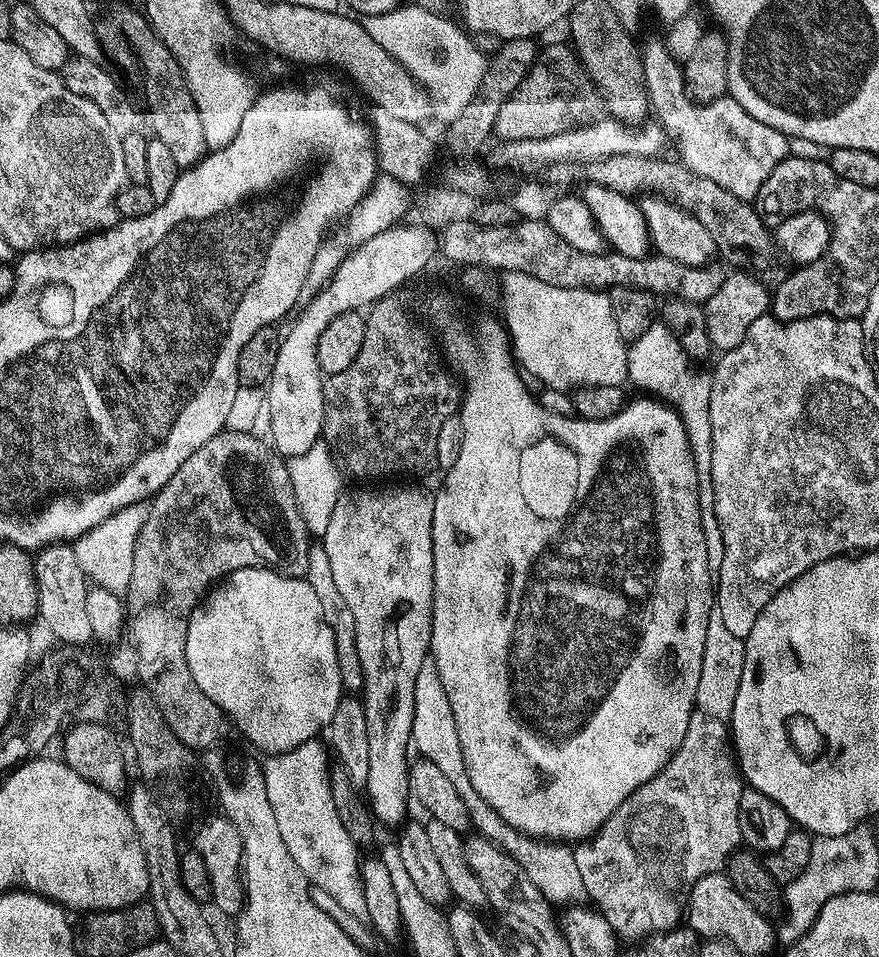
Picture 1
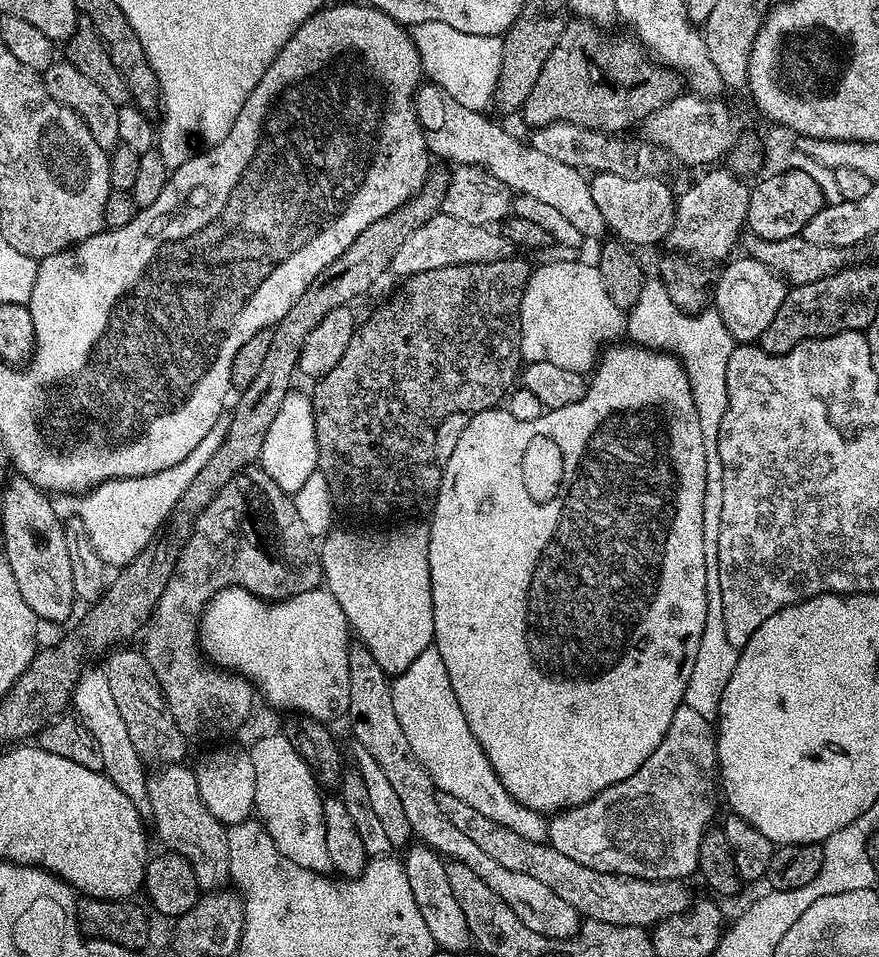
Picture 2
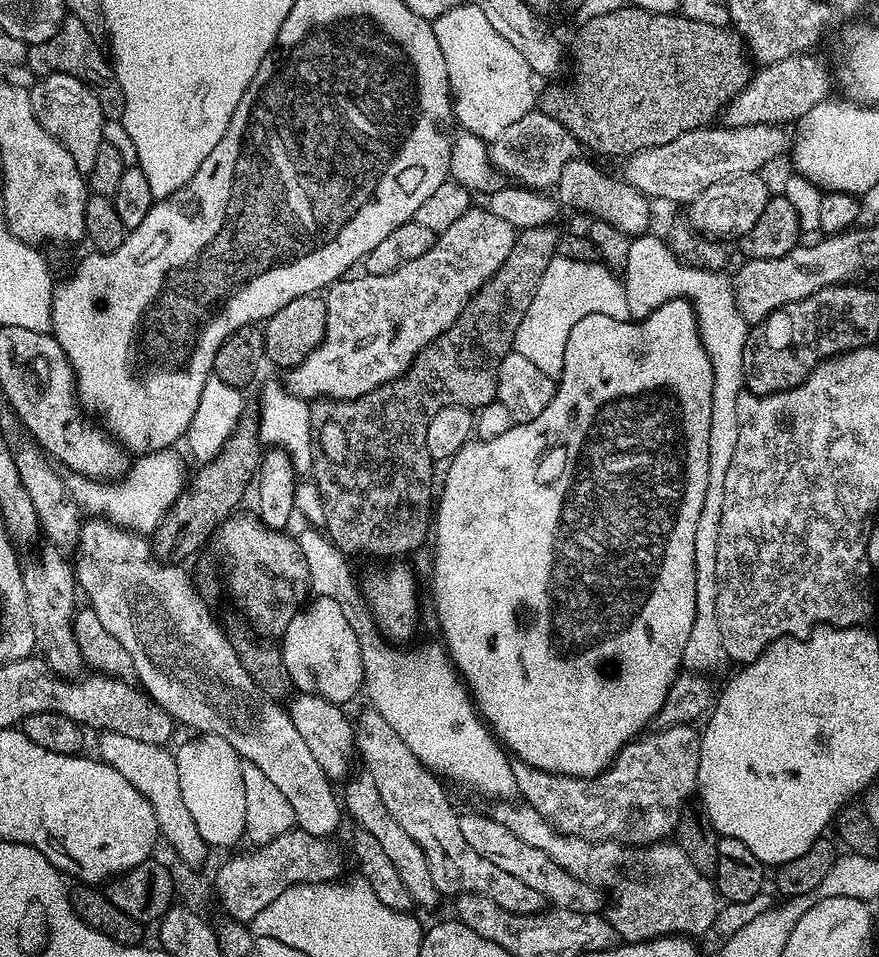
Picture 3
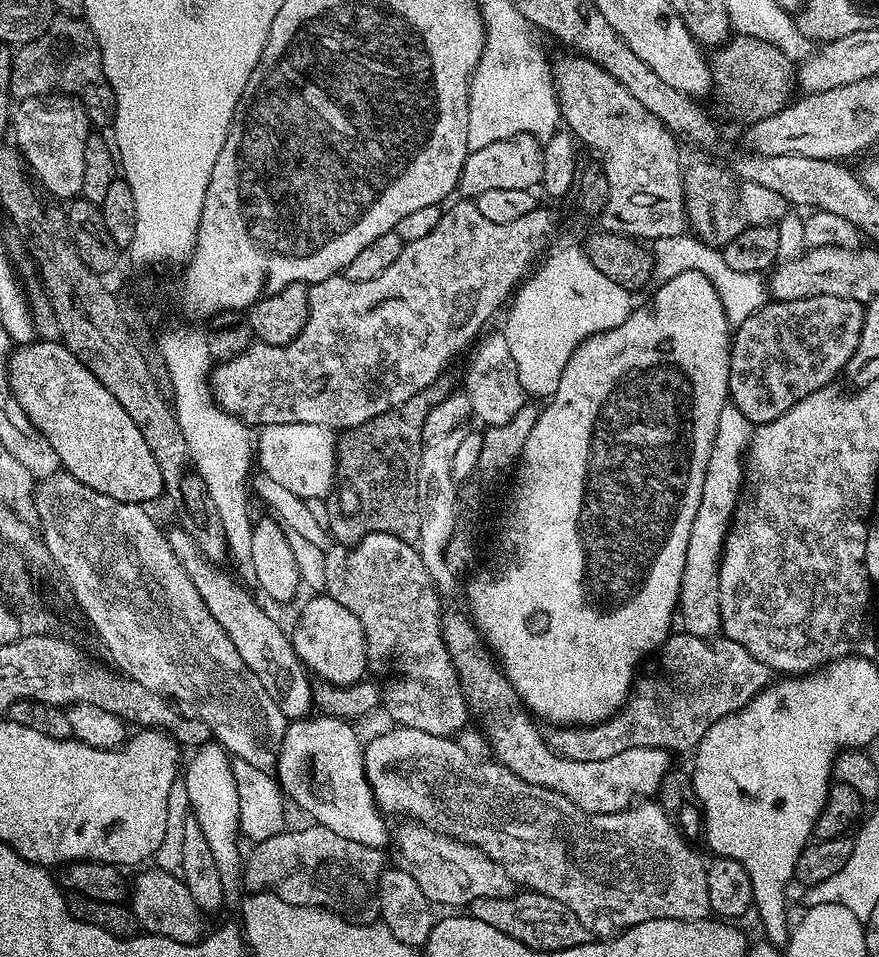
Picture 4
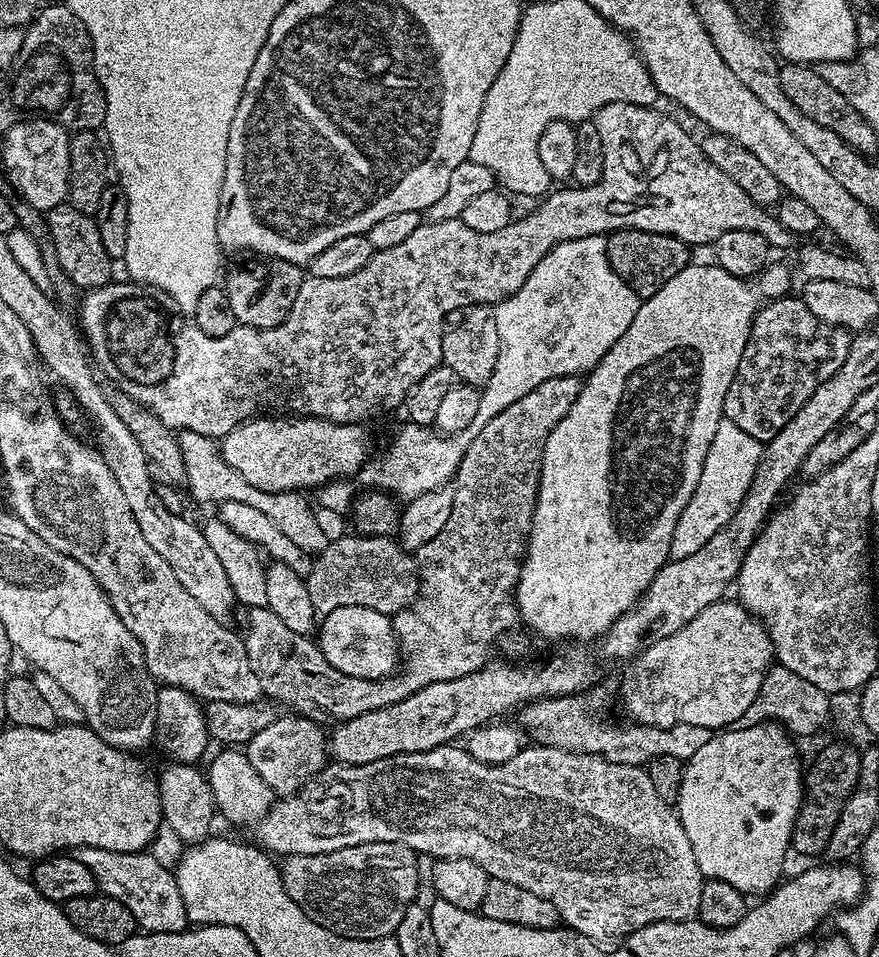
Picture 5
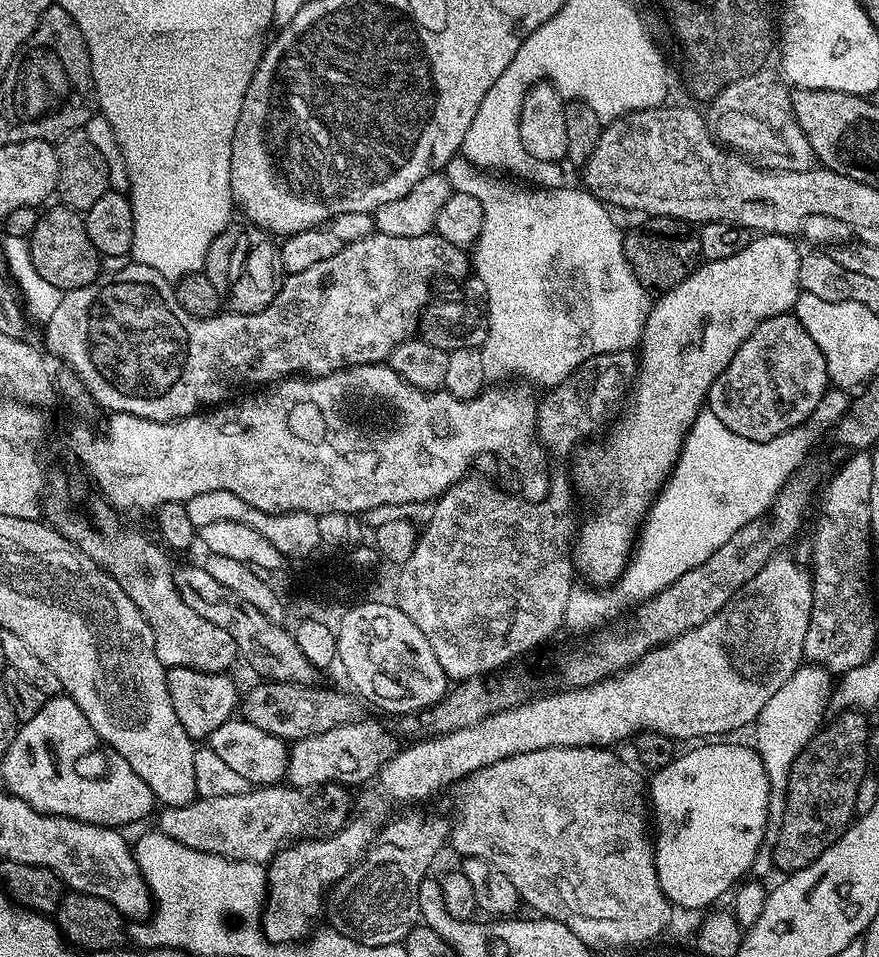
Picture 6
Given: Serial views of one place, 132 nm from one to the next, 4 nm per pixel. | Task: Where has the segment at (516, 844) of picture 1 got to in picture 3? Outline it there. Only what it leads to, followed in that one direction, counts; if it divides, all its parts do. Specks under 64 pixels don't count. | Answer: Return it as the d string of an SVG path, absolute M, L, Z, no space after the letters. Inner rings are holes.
M376 641L361 643L363 691L366 696L368 692L371 711L382 714L390 730L396 731L412 753L445 781L465 784L478 795L489 796L492 802L511 801L517 795L513 761L478 717L447 651L436 644L418 652L395 652L391 647L381 650Z

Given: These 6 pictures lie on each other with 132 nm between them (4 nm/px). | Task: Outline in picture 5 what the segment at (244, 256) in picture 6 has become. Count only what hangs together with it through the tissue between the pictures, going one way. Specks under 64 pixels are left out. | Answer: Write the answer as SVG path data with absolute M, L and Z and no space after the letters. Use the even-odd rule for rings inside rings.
M265 259L256 262L253 268L240 268L228 276L226 291L230 298L230 306L234 309L237 325L245 324L251 328L269 328L278 326L286 318L290 306L294 306L294 298L298 298L298 290L306 275L305 269L294 262Z

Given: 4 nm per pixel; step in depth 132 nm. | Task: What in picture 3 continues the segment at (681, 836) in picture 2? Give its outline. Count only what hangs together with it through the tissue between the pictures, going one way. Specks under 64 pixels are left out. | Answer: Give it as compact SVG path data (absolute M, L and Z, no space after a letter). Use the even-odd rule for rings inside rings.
M675 724L656 730L660 732L649 731L626 744L605 772L591 778L559 776L513 763L517 793L523 803L538 810L566 836L581 836L593 842L616 840L633 846L659 844L675 833L680 813L698 788L700 732L694 729L692 724Z

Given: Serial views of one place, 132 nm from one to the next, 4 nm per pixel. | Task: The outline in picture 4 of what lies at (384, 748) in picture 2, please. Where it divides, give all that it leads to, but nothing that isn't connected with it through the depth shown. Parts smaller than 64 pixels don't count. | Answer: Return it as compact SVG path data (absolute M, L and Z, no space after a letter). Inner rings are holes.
M404 822L400 829L395 829L394 844L400 847L400 856L403 867L418 882L422 894L434 906L440 904L460 904L466 906L474 902L474 898L506 898L513 895L514 885L506 874L506 870L500 864L495 864L489 856L482 854L473 844L463 844L461 840L455 840L452 836L446 836L443 832L429 828L427 824L419 822Z

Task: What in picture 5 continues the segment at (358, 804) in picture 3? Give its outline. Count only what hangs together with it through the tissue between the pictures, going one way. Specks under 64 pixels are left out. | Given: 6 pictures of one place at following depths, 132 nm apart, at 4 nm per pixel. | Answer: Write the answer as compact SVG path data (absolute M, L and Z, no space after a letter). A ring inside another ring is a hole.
M299 714L288 715L292 716L284 716L281 720L272 718L246 745L250 766L254 766L254 770L262 774L266 786L270 786L281 797L297 792L326 764L326 732L315 724L315 719Z

